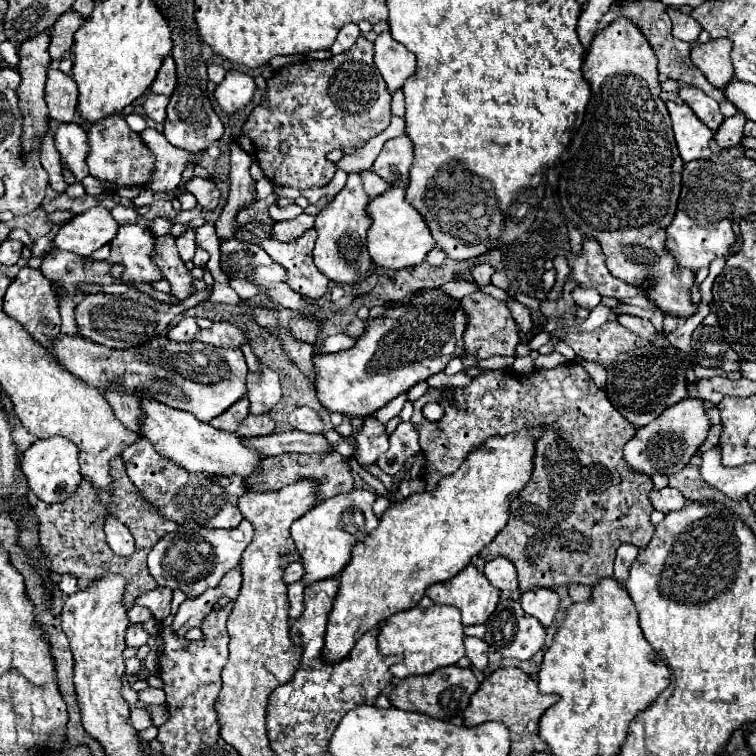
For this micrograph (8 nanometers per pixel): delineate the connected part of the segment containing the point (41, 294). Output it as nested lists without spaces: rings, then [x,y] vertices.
[[[24,267],[10,283],[4,297],[4,311],[16,319],[38,343],[44,347],[52,345],[52,337],[60,335],[60,313],[58,313],[58,297],[52,289],[52,283],[36,269]]]

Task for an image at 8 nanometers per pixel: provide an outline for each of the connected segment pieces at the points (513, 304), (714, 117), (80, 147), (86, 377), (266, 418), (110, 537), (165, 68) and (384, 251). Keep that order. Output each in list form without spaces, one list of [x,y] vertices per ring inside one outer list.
[[[478,285],[478,289],[480,289],[482,293],[494,295],[494,299],[500,299],[500,301],[504,301],[510,309],[514,320],[522,332],[526,336],[531,334],[533,328],[531,312],[525,305],[511,298],[506,291],[502,291],[502,289],[494,287],[494,285],[486,285],[486,287],[480,287],[480,285]]]
[[[680,85],[680,97],[686,101],[686,105],[694,111],[694,115],[704,123],[708,125],[712,131],[716,131],[724,117],[716,105],[716,101],[712,97],[708,97],[706,93],[702,93],[700,89],[696,87],[690,87],[690,85]]]
[[[60,123],[54,129],[54,145],[60,153],[62,165],[80,183],[88,175],[86,157],[90,153],[90,145],[88,145],[86,129],[78,123]]]
[[[60,335],[54,339],[50,353],[66,371],[80,377],[90,387],[106,391],[108,383],[114,385],[118,379],[124,379],[130,393],[142,389],[152,399],[174,409],[188,411],[204,423],[224,413],[246,393],[244,379],[248,367],[240,349],[212,349],[212,345],[204,345],[200,341],[178,343],[166,337],[156,337],[144,345],[118,351],[82,337]]]
[[[270,413],[266,415],[248,415],[240,427],[238,427],[238,435],[240,437],[260,437],[260,435],[270,435],[274,433],[274,419]]]
[[[112,515],[106,517],[106,525],[104,525],[104,533],[106,533],[106,543],[110,545],[110,549],[118,555],[130,555],[134,551],[134,539],[128,533],[128,529]]]
[[[164,57],[164,65],[158,69],[158,77],[154,79],[150,91],[152,93],[162,93],[162,95],[172,95],[176,85],[176,65],[172,57]]]
[[[392,187],[384,195],[372,199],[368,205],[368,213],[372,215],[372,225],[368,229],[368,253],[376,265],[386,269],[404,269],[418,265],[436,245],[426,221],[404,199],[404,193],[404,187]]]

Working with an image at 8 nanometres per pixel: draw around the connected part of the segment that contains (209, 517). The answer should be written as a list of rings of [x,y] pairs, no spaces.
[[[144,437],[124,449],[122,457],[128,477],[138,487],[142,497],[150,501],[162,513],[162,517],[168,517],[176,525],[186,529],[232,529],[242,521],[242,513],[238,511],[238,499],[246,491],[242,477],[188,473],[174,461],[160,457],[160,453],[156,453]]]

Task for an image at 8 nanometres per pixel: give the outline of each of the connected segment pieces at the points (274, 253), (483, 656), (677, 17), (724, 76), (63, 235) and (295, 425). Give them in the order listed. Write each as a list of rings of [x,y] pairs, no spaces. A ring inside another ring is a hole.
[[[308,229],[300,239],[292,243],[280,243],[272,237],[260,241],[270,257],[286,269],[286,283],[308,299],[320,299],[328,291],[328,277],[324,277],[324,273],[320,273],[312,261],[314,241],[314,229]]]
[[[466,637],[464,647],[466,647],[466,657],[470,659],[472,667],[482,671],[488,665],[488,645],[486,645],[486,641],[478,639],[478,637]]]
[[[668,9],[668,15],[672,19],[672,35],[680,41],[686,41],[686,43],[694,43],[702,31],[702,27],[688,15],[682,15],[680,11],[676,9]]]
[[[712,39],[704,45],[696,43],[692,47],[692,63],[716,89],[724,89],[734,79],[730,49],[732,41],[728,39]]]
[[[96,205],[64,223],[54,237],[54,243],[58,249],[88,257],[92,251],[110,243],[116,231],[118,223],[112,219],[110,211]]]
[[[296,407],[290,413],[288,423],[296,431],[304,431],[304,433],[324,433],[324,423],[322,423],[320,415],[314,409],[310,409],[310,407]]]

